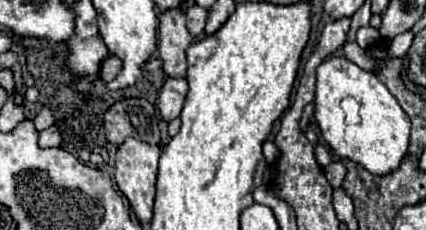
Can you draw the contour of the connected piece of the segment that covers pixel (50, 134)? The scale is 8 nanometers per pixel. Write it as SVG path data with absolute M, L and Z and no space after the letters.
M52 126L52 128L44 130L44 132L40 132L38 144L40 144L40 148L52 148L52 146L58 146L58 144L60 144L60 134L58 134L58 130Z

